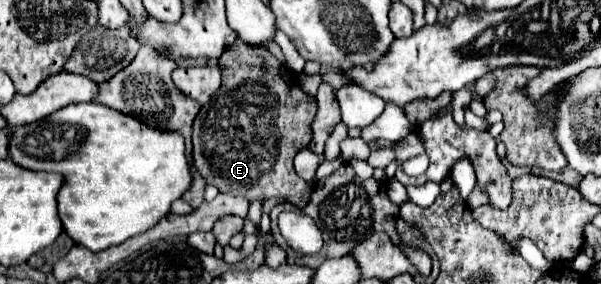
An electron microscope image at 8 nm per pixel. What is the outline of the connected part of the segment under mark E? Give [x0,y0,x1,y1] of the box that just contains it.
[192,38,316,210]

